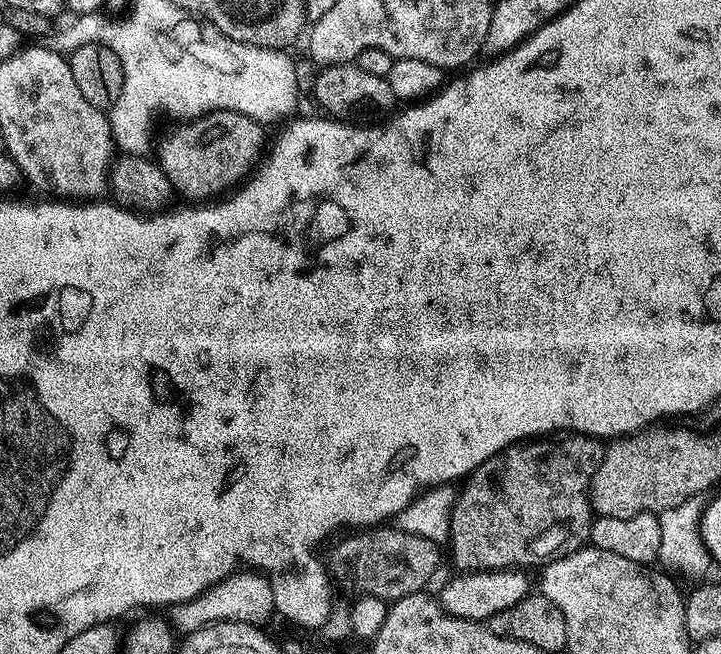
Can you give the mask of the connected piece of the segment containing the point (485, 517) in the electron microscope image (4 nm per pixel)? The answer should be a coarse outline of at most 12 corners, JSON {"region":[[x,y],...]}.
{"region":[[603,439],[511,444],[467,477],[461,573],[585,547]]}

